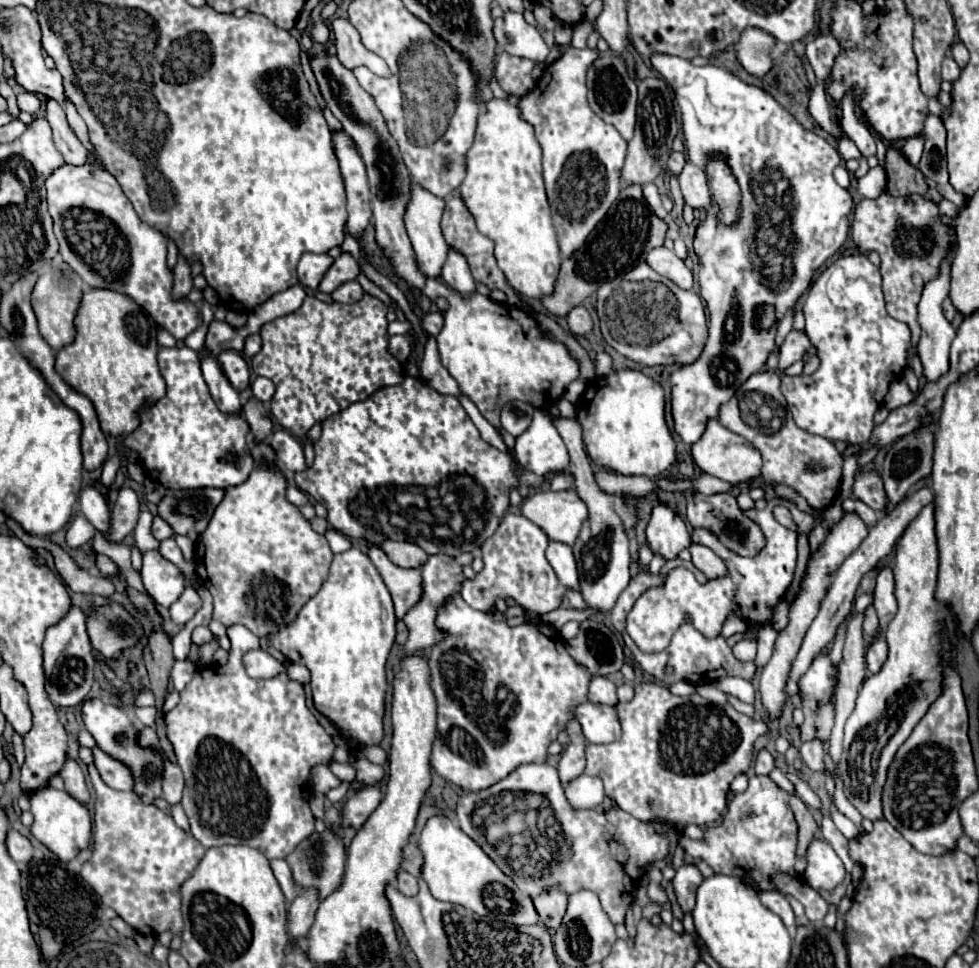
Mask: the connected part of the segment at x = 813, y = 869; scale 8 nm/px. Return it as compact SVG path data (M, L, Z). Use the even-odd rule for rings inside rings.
M813 839L807 849L807 869L803 873L805 881L817 891L833 891L845 879L843 861L837 857L827 841Z

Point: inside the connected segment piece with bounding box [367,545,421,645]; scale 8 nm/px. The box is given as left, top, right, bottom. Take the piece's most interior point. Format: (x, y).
(404, 585)

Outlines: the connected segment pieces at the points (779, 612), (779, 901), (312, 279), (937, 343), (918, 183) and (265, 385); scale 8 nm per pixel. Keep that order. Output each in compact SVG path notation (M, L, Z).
M783 599L783 601L777 605L777 609L773 611L773 621L771 621L773 629L781 631L781 629L787 627L787 623L789 623L789 611L791 611L791 601Z
M759 893L759 897L761 897L761 903L767 909L771 909L773 913L777 913L781 917L781 921L785 923L785 927L791 933L795 933L795 925L797 925L795 923L795 913L793 913L789 901L785 899L785 895L781 895L781 893Z
M305 253L299 261L297 273L299 273L299 281L309 287L309 289L317 289L317 285L321 283L325 271L331 267L333 259L329 255L315 255L315 253Z
M945 259L941 263L941 277L929 281L929 285L925 285L923 289L923 297L919 303L919 325L921 325L921 341L919 341L919 359L923 365L923 375L927 381L939 381L943 375L947 375L949 371L949 347L951 341L955 337L955 329L953 325L945 319L941 303L945 301L945 297L949 295L949 259Z
M887 149L885 155L887 171L887 193L889 195L909 195L909 193L927 193L927 183L923 173L907 161L899 149Z
M257 377L257 379L253 381L251 389L253 389L253 395L255 395L261 403L271 401L271 397L273 397L273 393L275 393L275 385L273 385L267 377Z

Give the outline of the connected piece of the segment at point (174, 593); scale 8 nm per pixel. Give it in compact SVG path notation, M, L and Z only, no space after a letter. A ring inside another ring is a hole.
M157 549L143 553L143 567L139 573L147 593L163 607L171 607L185 589L183 573L173 563L163 559Z

